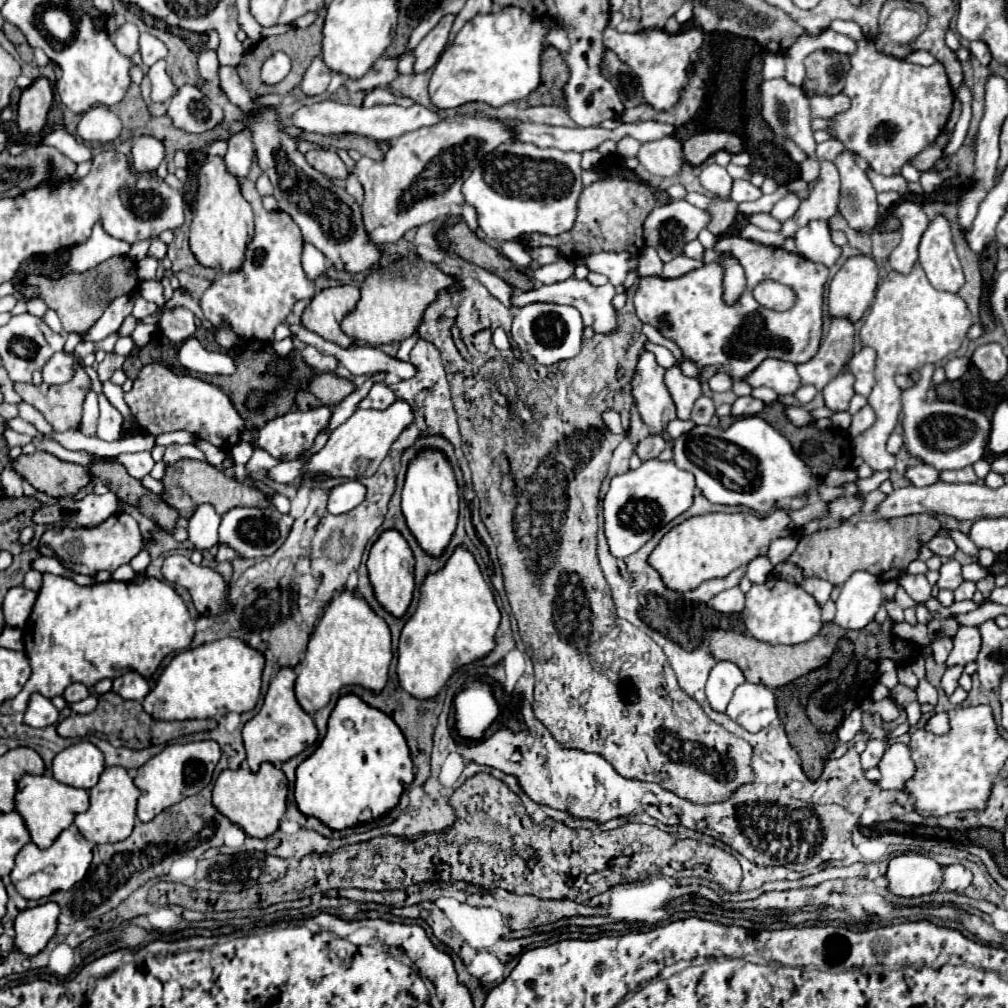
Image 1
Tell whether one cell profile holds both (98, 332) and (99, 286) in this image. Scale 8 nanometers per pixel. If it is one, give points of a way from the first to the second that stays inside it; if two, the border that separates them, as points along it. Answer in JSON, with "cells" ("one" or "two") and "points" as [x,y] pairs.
{"cells":"two","points":[[80,336],[95,325],[107,310],[107,307],[117,297],[129,296],[138,292]]}

